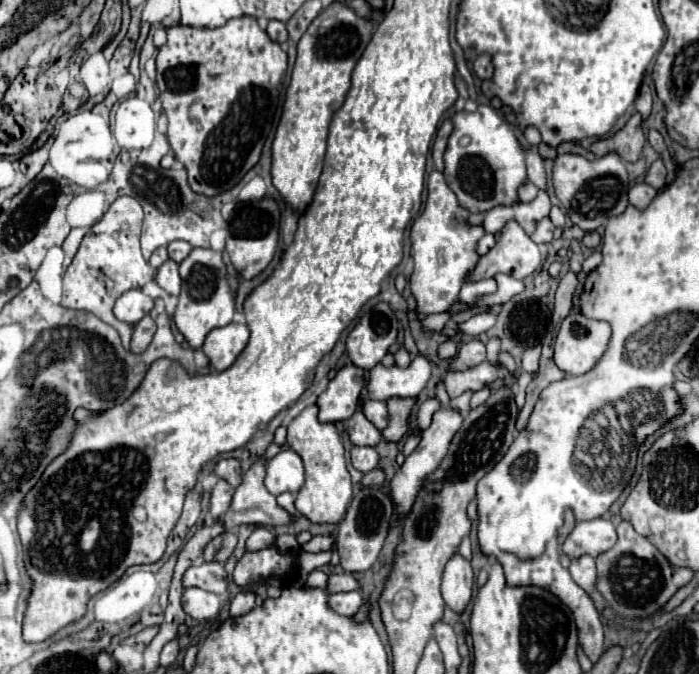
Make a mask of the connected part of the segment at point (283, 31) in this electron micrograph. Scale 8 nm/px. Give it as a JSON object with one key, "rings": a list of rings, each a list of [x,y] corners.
{"rings":[[[269,21],[269,25],[267,25],[267,33],[269,33],[269,37],[273,39],[273,41],[277,41],[277,43],[283,43],[283,41],[287,41],[287,27],[285,27],[285,23],[283,21]]]}

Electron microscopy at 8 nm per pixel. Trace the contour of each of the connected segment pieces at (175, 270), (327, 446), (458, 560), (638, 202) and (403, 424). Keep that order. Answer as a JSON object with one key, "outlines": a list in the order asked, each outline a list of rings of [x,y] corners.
{"outlines":[[[[167,259],[167,261],[157,269],[155,281],[157,281],[157,285],[159,285],[161,289],[165,289],[169,295],[179,295],[179,289],[181,289],[179,263]]],[[[309,405],[287,425],[287,445],[305,463],[305,485],[297,493],[295,507],[313,523],[339,523],[351,501],[351,477],[345,463],[345,447],[335,423],[321,423],[317,419],[319,407]]],[[[455,555],[445,567],[441,583],[441,593],[447,607],[451,607],[455,613],[461,615],[471,601],[473,585],[475,577],[469,561],[465,561],[461,555]]],[[[637,183],[629,189],[629,203],[637,209],[645,209],[657,195],[657,189],[653,189],[647,183]]],[[[389,399],[389,427],[383,431],[385,439],[399,441],[411,431],[411,421],[415,415],[415,399]]]]}

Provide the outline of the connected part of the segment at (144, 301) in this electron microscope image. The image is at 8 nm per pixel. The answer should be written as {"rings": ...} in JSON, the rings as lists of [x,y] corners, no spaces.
{"rings":[[[131,289],[127,293],[123,293],[117,303],[115,303],[115,317],[119,321],[127,321],[127,323],[137,323],[141,321],[149,311],[153,309],[153,299],[149,295],[145,295],[139,289]]]}

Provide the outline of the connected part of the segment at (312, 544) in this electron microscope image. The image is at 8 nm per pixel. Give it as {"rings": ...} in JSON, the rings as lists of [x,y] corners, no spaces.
{"rings":[[[331,533],[331,537],[325,537],[325,535],[315,535],[309,543],[305,543],[301,549],[303,551],[309,551],[309,553],[319,553],[319,551],[325,551],[325,549],[331,549],[335,543],[335,533]]]}

